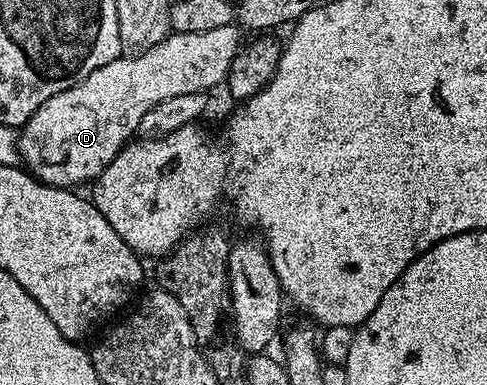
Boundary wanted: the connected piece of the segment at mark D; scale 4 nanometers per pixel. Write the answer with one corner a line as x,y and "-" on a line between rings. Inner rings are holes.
231,24
219,27
214,31
204,31
203,34
188,34
171,32
160,43
156,43
156,47
146,49
137,55
119,55
112,63
104,63
104,67
96,67
96,71
92,71
92,75
88,75
80,83
76,83
72,87
68,87
68,91
60,91
60,95
52,95
52,99
48,99
48,103
44,103
36,110
30,118
26,120
26,124
21,126
20,136
18,139
18,152
20,161
29,172
33,173
38,180
43,181
46,185
57,185
59,187
82,187
87,183
93,182
108,167
108,163
112,163
112,159
116,159
116,155
127,143
138,133
140,123
144,119
144,115
148,115
148,111
152,111
152,107
156,107
156,103
164,103
164,99
172,99
176,95
188,95
189,93
205,93
214,91
214,88
221,86
226,80
228,71
232,67
232,59
236,59
238,50
243,44
244,37
240,32
237,24

